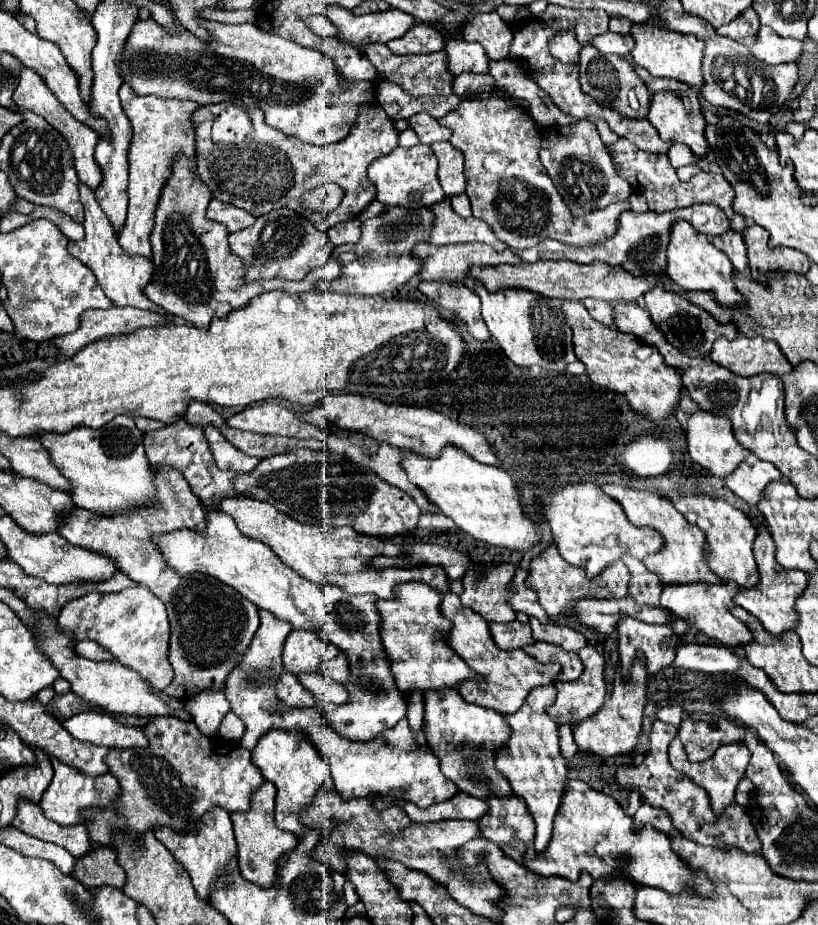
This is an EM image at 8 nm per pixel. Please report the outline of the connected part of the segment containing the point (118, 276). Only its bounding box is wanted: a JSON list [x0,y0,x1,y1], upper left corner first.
[68,183,174,325]

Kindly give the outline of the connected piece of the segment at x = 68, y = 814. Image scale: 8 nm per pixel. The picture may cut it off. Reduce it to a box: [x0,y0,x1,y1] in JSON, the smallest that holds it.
[38,757,118,825]

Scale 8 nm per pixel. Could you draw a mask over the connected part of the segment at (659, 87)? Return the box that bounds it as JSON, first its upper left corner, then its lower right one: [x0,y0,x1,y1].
[636,65,690,93]

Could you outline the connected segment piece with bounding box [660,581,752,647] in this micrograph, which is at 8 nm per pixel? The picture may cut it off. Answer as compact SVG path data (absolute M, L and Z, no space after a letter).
M722 581L722 583L714 583L714 585L708 585L708 583L684 583L684 585L664 585L662 587L662 593L660 593L660 603L664 607L670 607L670 611L674 611L678 617L682 619L690 619L690 623L706 633L708 637L712 639L718 639L720 643L724 643L726 647L738 647L738 645L744 645L752 639L752 635L748 633L748 627L738 621L730 611L728 607L734 605L732 597L736 595L736 589L738 585L734 585L732 581Z

